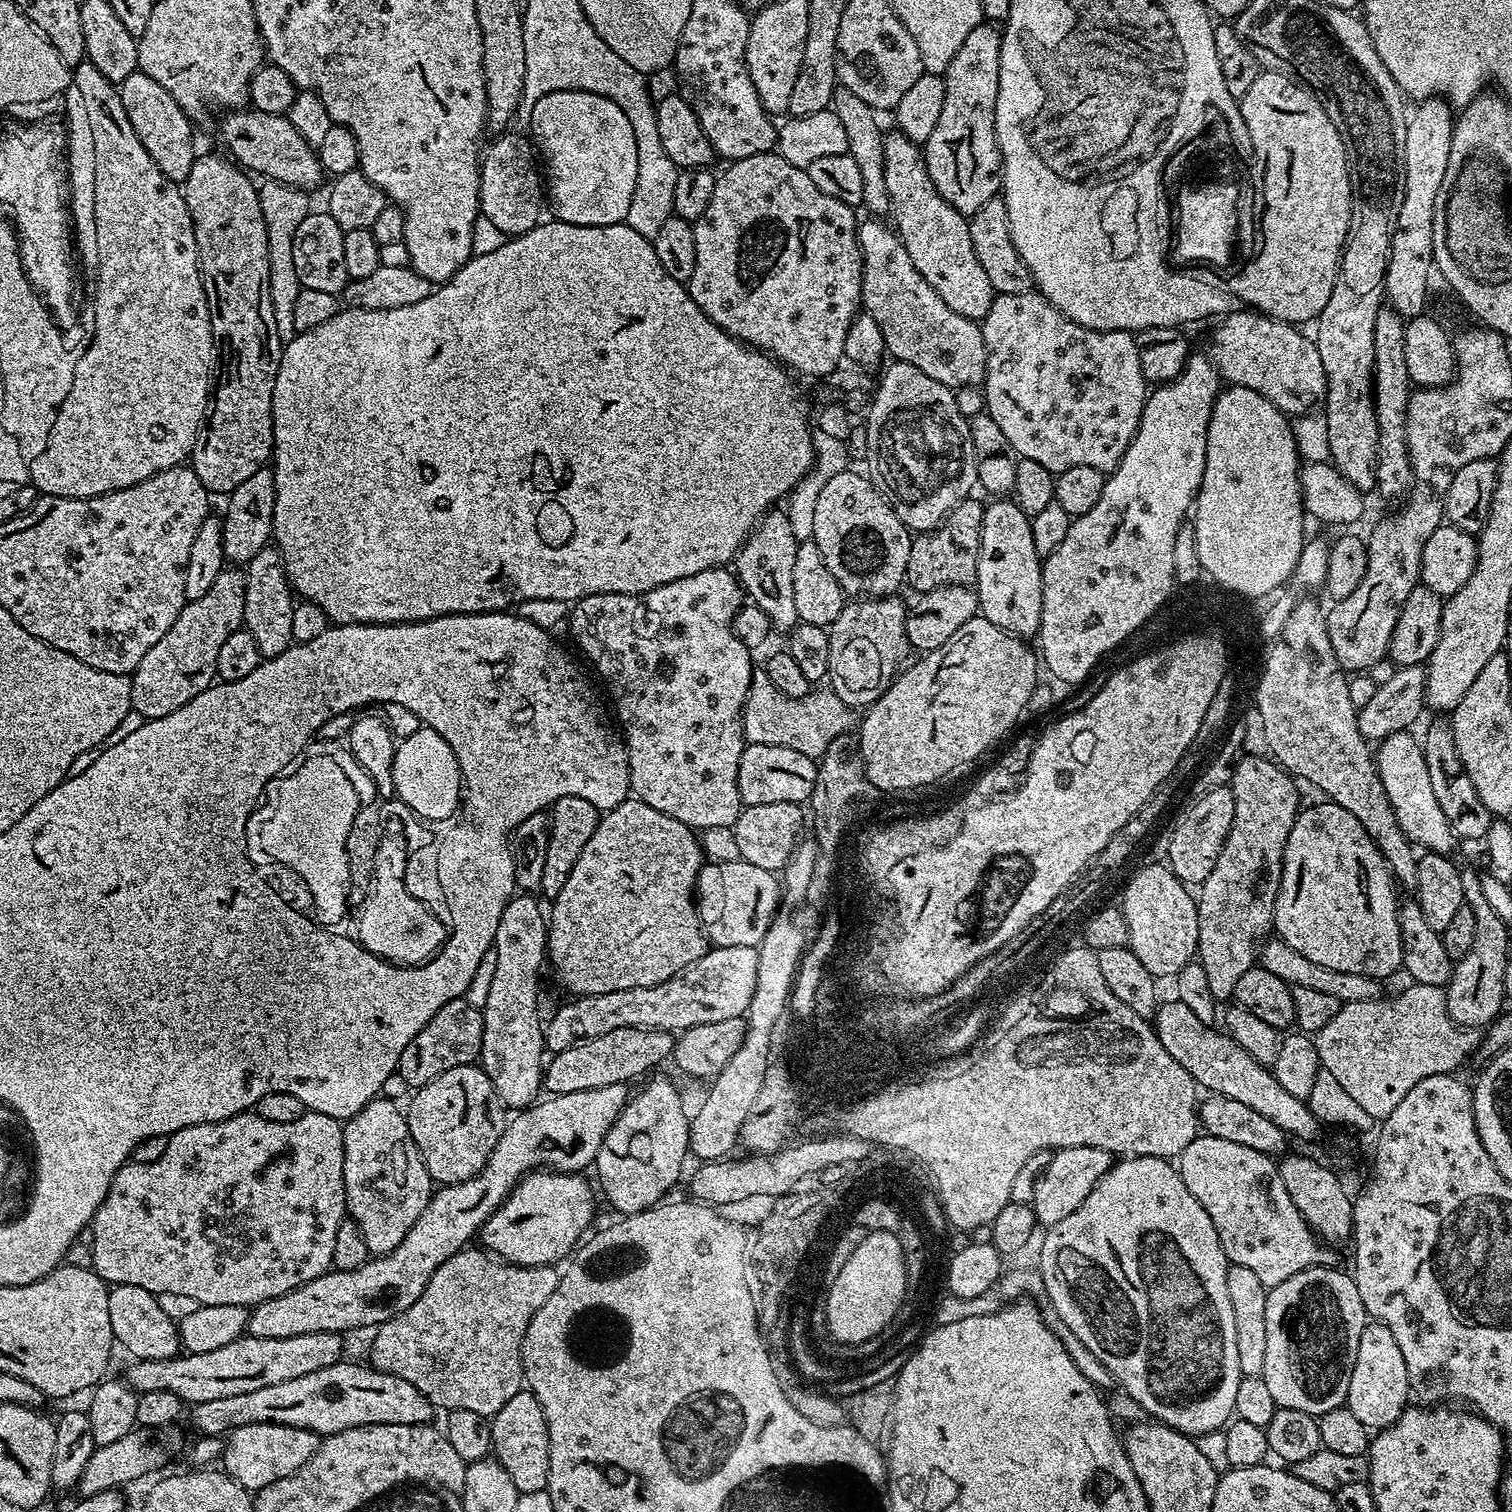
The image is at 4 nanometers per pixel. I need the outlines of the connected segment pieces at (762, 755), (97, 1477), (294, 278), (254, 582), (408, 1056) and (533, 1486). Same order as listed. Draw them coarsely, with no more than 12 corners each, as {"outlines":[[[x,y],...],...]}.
{"outlines":[[[748,744],[738,762],[744,806],[803,805],[817,761],[786,746]],[[137,1426],[96,1448],[81,1497],[132,1484],[186,1448],[179,1427]],[[263,181],[270,298],[281,343],[296,335],[293,238],[312,210],[303,189]],[[279,548],[246,565],[243,627],[261,657],[292,647],[296,604]],[[446,1002],[402,1050],[409,1089],[476,1064],[483,1014]],[[522,1390],[491,1417],[491,1451],[519,1492],[543,1492],[550,1434]]]}

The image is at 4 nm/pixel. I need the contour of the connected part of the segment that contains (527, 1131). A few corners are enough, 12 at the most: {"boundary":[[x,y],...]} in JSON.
{"boundary":[[628,1084],[517,1111],[474,1178],[433,1191],[385,1256],[248,1313],[247,1335],[375,1329],[533,1170],[583,1173]]}

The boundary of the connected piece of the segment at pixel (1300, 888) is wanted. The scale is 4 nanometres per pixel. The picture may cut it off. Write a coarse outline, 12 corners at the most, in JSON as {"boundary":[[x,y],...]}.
{"boundary":[[1342,806],[1297,812],[1274,932],[1383,981],[1398,888]]}

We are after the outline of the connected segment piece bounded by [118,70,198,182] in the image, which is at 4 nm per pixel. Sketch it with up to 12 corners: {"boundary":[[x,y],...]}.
{"boundary":[[138,70],[118,87],[126,116],[166,178],[198,154],[191,117]]}

